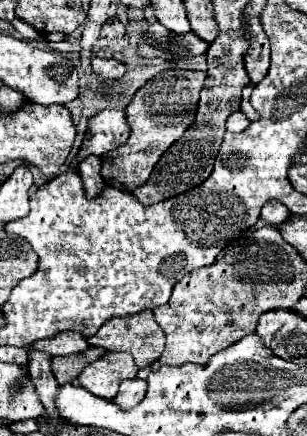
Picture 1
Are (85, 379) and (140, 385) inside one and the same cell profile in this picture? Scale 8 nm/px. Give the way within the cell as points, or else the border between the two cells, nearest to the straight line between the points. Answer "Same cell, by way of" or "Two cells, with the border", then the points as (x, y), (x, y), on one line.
Two cells, with the border (111, 400), (116, 397), (120, 384), (124, 380), (134, 379), (137, 377)

